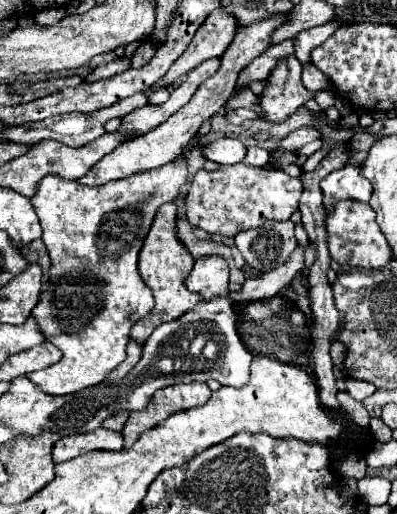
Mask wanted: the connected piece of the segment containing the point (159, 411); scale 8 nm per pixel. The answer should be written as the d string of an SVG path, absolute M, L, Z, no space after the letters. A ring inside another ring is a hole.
M192 382L192 384L178 384L168 386L162 390L156 390L150 404L140 412L130 412L124 428L122 438L124 446L132 446L142 432L148 428L154 428L164 418L168 418L172 412L188 410L200 404L206 404L210 398L210 388L204 382Z

